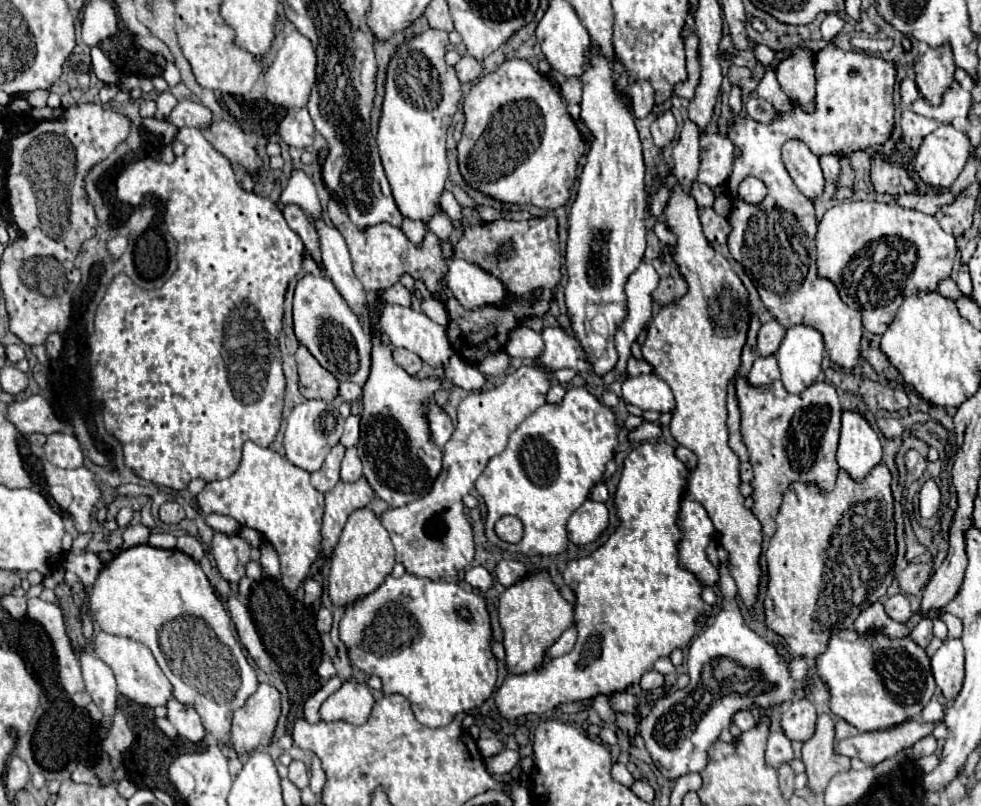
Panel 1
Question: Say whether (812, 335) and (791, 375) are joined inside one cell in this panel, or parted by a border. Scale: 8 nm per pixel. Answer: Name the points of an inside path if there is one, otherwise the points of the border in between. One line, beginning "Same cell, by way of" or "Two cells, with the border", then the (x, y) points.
Same cell, by way of (799, 355)

